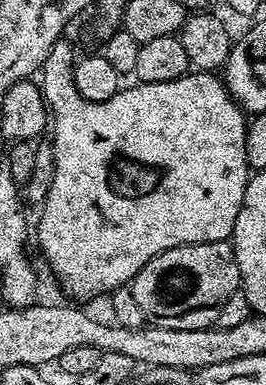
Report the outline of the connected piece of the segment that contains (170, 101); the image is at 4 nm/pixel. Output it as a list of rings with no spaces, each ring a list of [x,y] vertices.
[[[62,37],[55,43],[50,49],[50,57],[46,57],[44,66],[42,68],[42,74],[39,76],[38,82],[40,84],[40,90],[44,93],[44,99],[48,103],[48,109],[51,118],[54,122],[50,127],[50,136],[52,135],[54,141],[52,141],[52,148],[55,153],[54,163],[54,181],[50,181],[50,189],[46,193],[40,211],[40,224],[35,224],[34,227],[34,239],[40,242],[40,251],[44,254],[44,259],[48,262],[50,270],[56,274],[56,279],[73,295],[76,299],[92,299],[95,295],[107,296],[109,293],[116,291],[119,287],[131,284],[132,279],[145,265],[147,265],[151,259],[158,257],[158,253],[162,253],[166,249],[174,249],[175,247],[181,247],[182,245],[190,245],[191,243],[223,243],[229,238],[234,229],[234,221],[238,221],[238,209],[242,209],[242,197],[246,193],[246,185],[250,178],[250,168],[246,161],[246,129],[248,128],[248,119],[246,113],[232,98],[228,88],[224,86],[223,78],[219,74],[209,73],[206,71],[193,70],[187,75],[178,77],[174,81],[158,81],[157,83],[141,83],[137,82],[136,87],[125,86],[123,89],[117,91],[114,97],[110,97],[106,101],[86,101],[86,97],[82,97],[82,93],[78,93],[78,85],[74,85],[74,64],[78,58],[78,52],[72,48],[72,43],[68,40],[68,37]]]

